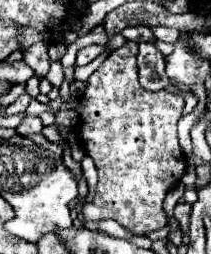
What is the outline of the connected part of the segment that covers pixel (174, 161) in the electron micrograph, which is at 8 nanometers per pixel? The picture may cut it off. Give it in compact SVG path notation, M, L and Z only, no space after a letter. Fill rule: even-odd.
M127 42L91 74L81 96L79 142L93 158L99 184L95 198L83 206L85 220L117 220L133 234L149 234L167 224L163 210L165 194L179 182L187 162L177 140L183 96L167 90L149 92L139 84L137 68L139 44Z

